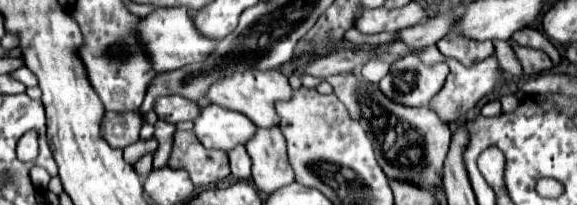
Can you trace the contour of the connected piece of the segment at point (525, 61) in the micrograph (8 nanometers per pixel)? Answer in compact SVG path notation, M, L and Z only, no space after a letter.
M508 39L508 43L514 49L520 65L524 69L524 75L536 75L540 71L548 71L548 69L554 67L552 61L550 61L550 57L544 51L532 49L532 47L522 47L514 39Z

